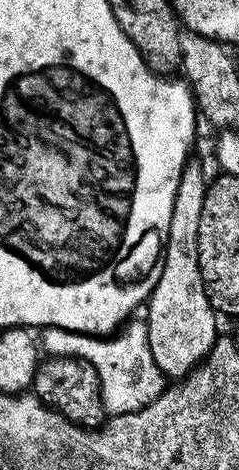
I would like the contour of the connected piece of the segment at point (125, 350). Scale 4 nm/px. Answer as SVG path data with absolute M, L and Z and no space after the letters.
M134 323L124 334L110 342L102 336L86 332L59 329L45 325L38 336L38 342L45 355L49 357L79 357L94 364L99 374L100 391L104 411L107 415L129 414L148 406L166 388L163 375L156 372L152 353L148 348L148 328L145 323Z

